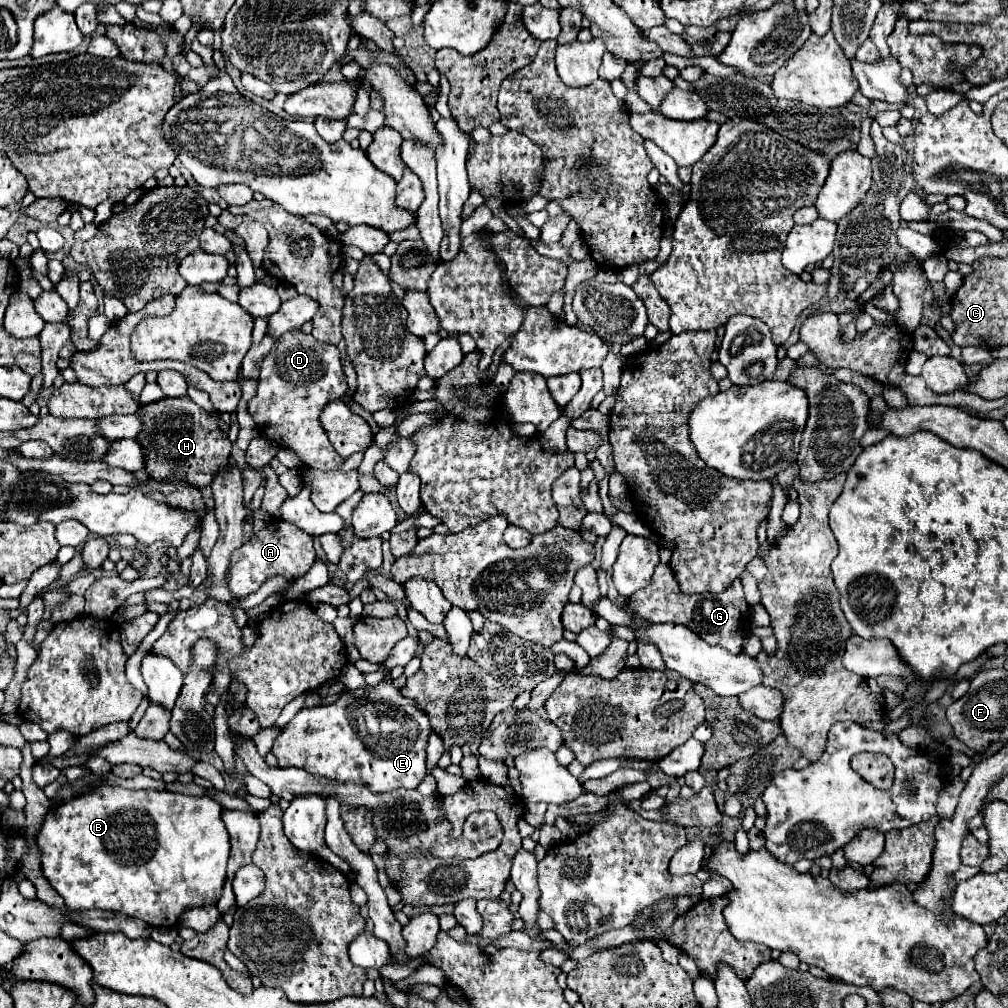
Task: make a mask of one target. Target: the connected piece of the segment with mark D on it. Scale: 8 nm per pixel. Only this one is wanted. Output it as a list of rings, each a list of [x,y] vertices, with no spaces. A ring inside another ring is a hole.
[[[292,329],[292,331],[284,333],[282,337],[278,337],[272,351],[264,357],[258,393],[248,401],[248,413],[256,421],[262,437],[270,439],[278,447],[294,449],[298,453],[298,457],[304,461],[304,465],[308,465],[310,469],[330,471],[330,469],[336,469],[344,459],[338,457],[338,453],[330,445],[328,435],[326,435],[324,427],[320,425],[320,413],[322,413],[324,405],[344,397],[346,393],[348,393],[348,383],[346,383],[346,375],[342,371],[342,359],[340,359],[338,347],[314,341],[314,337],[302,333],[300,329]]]

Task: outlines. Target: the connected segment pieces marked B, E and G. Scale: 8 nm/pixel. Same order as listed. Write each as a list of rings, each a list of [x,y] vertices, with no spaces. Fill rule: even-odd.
[[[96,785],[90,787],[86,793],[72,797],[64,805],[56,805],[46,813],[42,829],[38,831],[38,847],[42,851],[42,873],[48,879],[48,883],[64,897],[66,905],[70,909],[102,909],[102,911],[118,911],[136,919],[142,919],[150,927],[174,927],[178,917],[192,907],[202,907],[202,905],[216,905],[222,893],[224,877],[226,877],[226,861],[230,853],[230,837],[226,833],[226,827],[220,819],[222,805],[216,803],[210,797],[190,797],[182,793],[170,793],[170,791],[134,791],[134,789],[124,789],[118,785]]]
[[[378,683],[376,687],[360,687],[354,691],[344,691],[336,703],[328,707],[302,707],[296,717],[280,731],[272,753],[278,759],[278,767],[300,767],[314,777],[326,777],[330,787],[336,783],[358,783],[368,785],[374,795],[394,791],[394,789],[416,789],[426,777],[426,745],[432,733],[430,721],[422,709],[400,695],[392,683]]]
[[[658,565],[654,571],[654,581],[638,591],[632,599],[628,599],[632,609],[638,611],[638,615],[646,617],[654,623],[682,623],[690,627],[694,633],[698,633],[704,641],[712,645],[720,645],[728,649],[730,653],[742,651],[742,639],[750,633],[750,619],[748,619],[748,603],[744,599],[742,583],[736,579],[726,591],[722,593],[702,593],[702,595],[686,595],[678,589],[678,583],[672,575],[672,569],[668,565]]]

